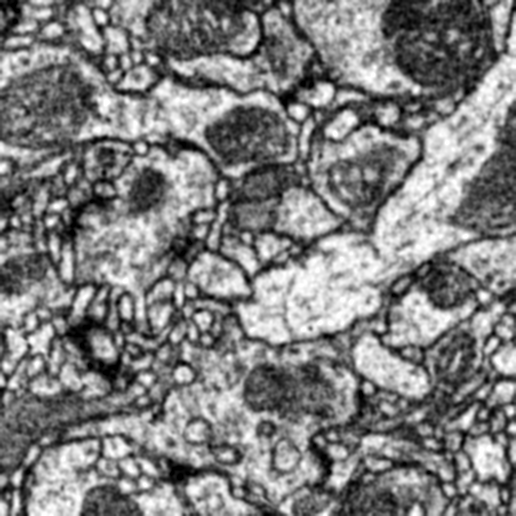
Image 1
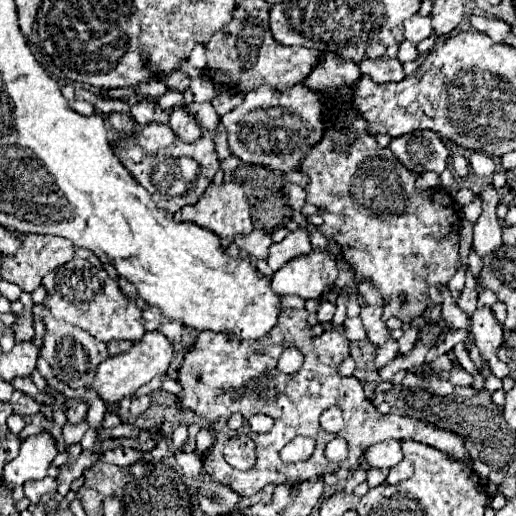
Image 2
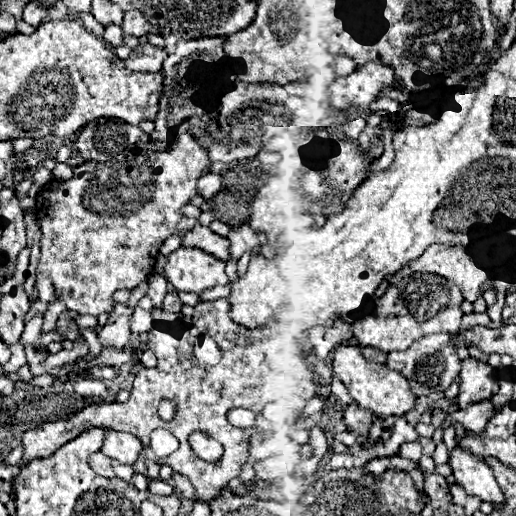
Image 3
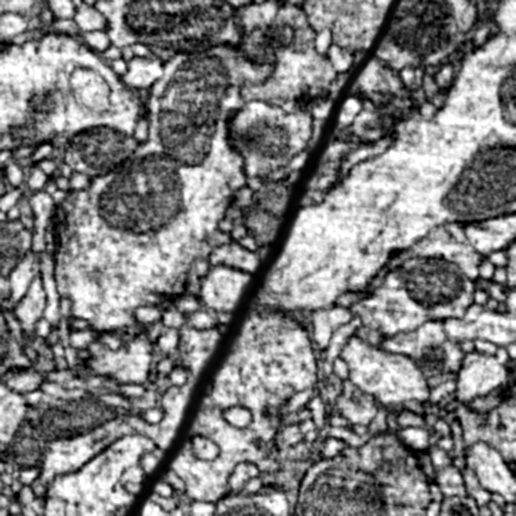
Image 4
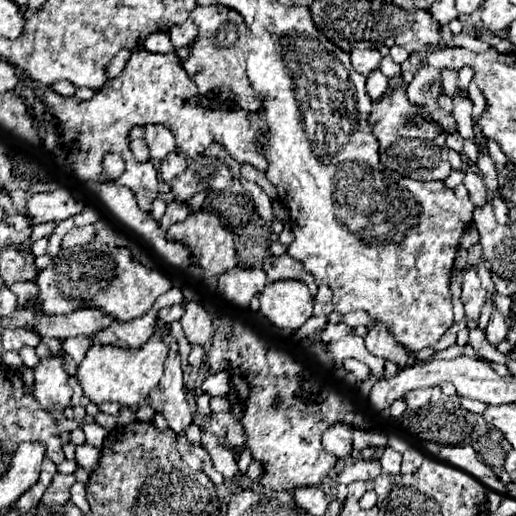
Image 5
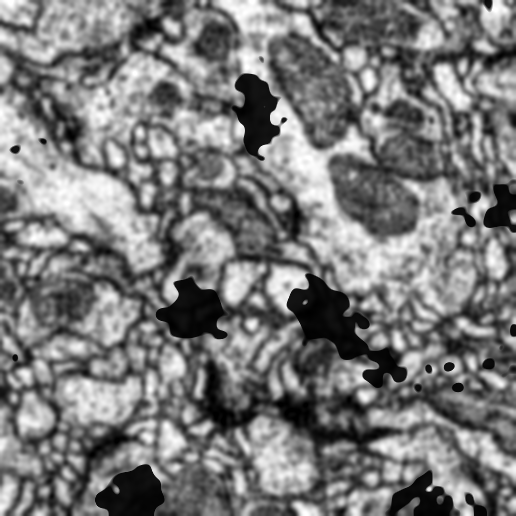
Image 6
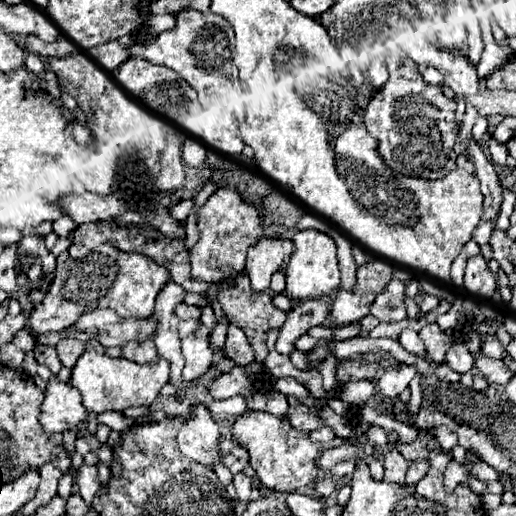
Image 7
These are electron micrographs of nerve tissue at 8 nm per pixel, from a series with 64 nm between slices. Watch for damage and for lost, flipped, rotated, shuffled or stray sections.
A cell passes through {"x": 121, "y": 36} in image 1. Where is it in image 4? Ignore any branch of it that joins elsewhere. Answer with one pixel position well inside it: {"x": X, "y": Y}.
{"x": 87, "y": 20}

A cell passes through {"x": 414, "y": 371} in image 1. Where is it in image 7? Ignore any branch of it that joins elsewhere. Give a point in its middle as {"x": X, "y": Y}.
{"x": 107, "y": 385}

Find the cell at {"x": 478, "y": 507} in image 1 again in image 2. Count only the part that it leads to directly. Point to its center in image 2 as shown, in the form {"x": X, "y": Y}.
{"x": 53, "y": 515}

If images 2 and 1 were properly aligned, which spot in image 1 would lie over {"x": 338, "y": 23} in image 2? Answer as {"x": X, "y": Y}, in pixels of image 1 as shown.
{"x": 187, "y": 29}

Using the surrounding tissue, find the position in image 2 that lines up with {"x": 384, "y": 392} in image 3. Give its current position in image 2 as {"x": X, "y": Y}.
{"x": 117, "y": 382}

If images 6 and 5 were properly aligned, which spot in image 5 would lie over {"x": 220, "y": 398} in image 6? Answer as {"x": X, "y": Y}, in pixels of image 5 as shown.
{"x": 247, "y": 366}

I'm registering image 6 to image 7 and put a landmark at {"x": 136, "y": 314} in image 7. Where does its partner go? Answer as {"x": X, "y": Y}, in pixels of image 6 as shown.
{"x": 111, "y": 338}

